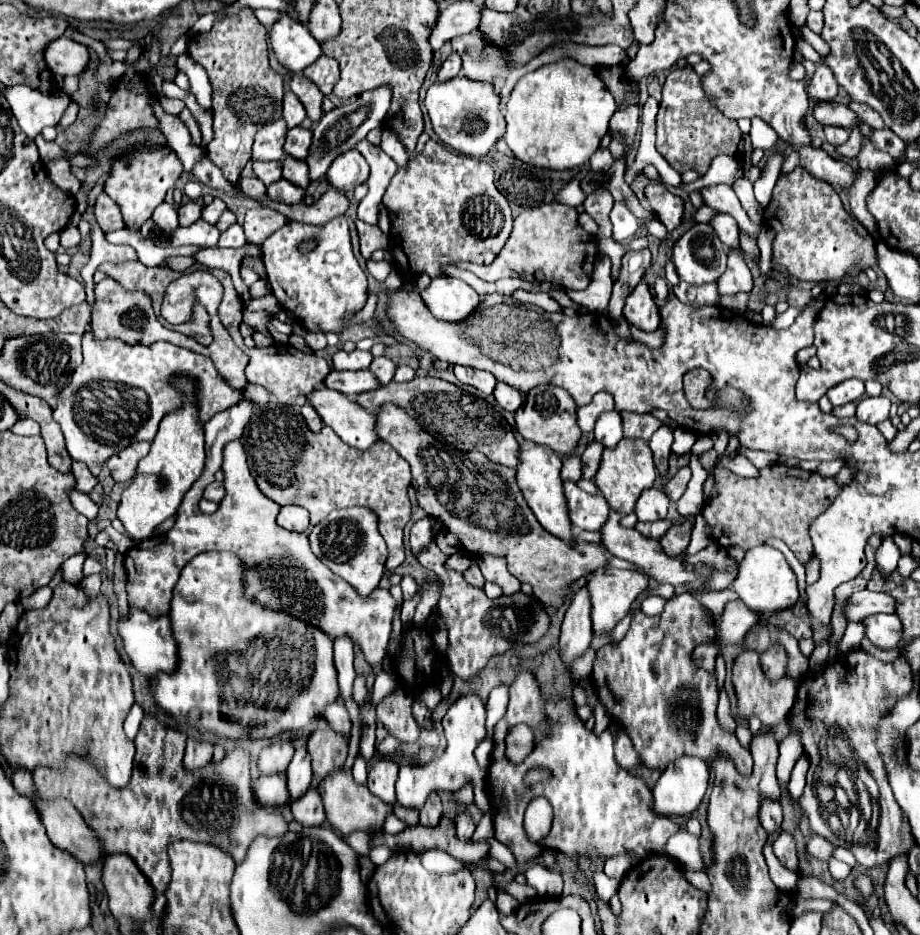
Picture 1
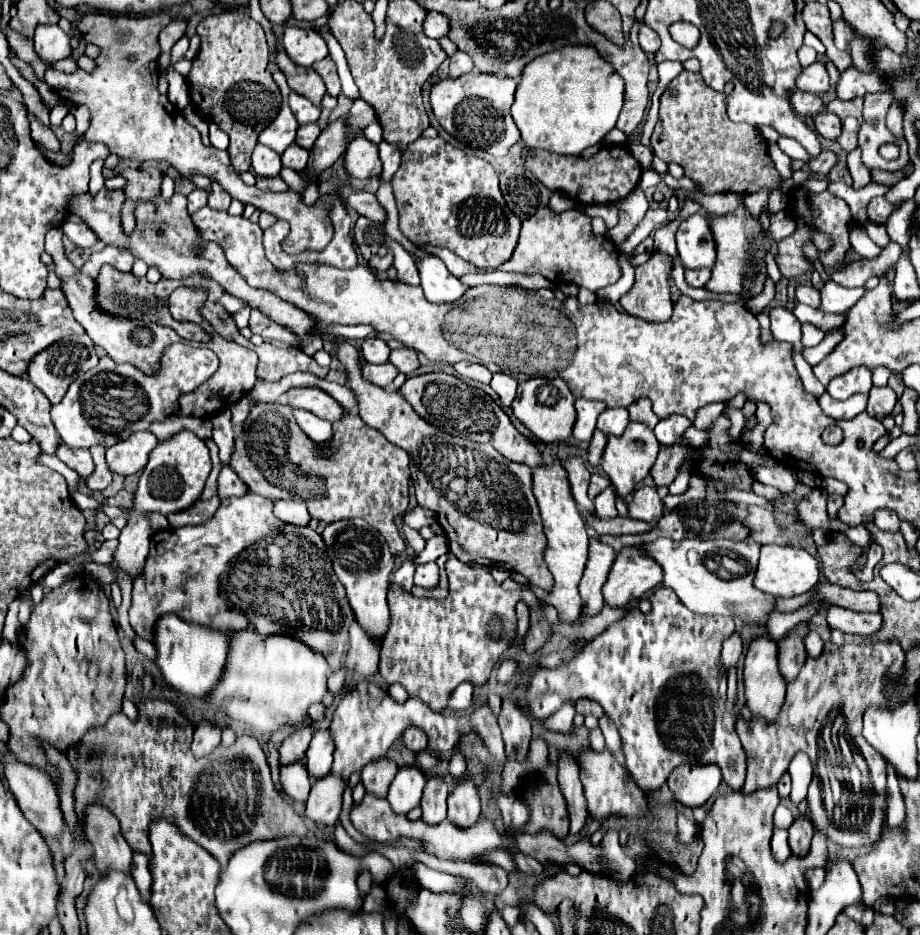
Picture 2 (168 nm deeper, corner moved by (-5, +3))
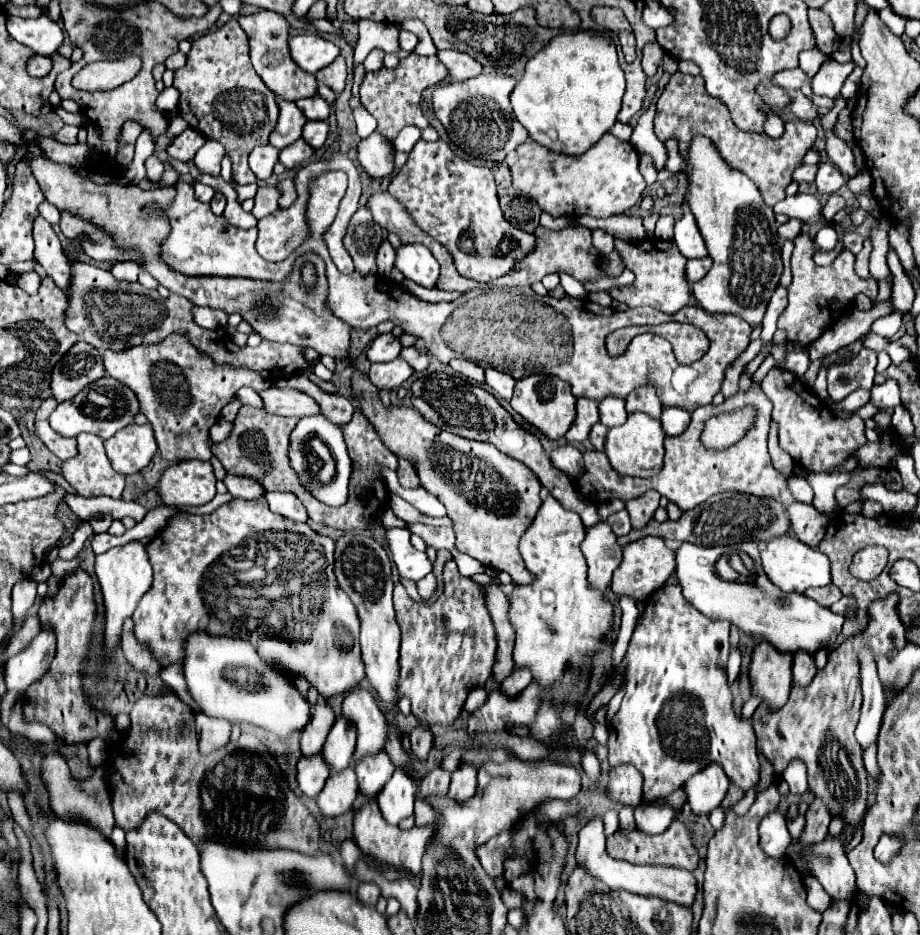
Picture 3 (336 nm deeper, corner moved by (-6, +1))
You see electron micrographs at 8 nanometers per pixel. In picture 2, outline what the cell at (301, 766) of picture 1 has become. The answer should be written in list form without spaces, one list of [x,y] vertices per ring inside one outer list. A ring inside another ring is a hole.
[[[317,731],[307,751],[307,769],[313,779],[325,777],[331,771],[333,751],[335,751],[335,743],[331,741],[331,735],[327,731]]]

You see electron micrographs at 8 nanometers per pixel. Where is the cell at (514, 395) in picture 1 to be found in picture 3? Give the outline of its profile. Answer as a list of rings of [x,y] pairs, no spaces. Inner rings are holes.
[[[486,369],[486,381],[484,381],[498,397],[502,397],[504,401],[512,399],[512,391],[514,391],[514,379],[510,375],[504,375],[502,371],[492,371]]]

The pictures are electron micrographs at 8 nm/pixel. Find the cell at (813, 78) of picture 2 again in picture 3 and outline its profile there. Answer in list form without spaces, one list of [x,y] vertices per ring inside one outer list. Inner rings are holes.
[[[788,69],[788,71],[780,71],[780,73],[776,73],[774,75],[774,79],[772,79],[776,85],[780,85],[780,87],[784,87],[786,91],[798,91],[798,89],[802,89],[802,85],[810,85],[810,77],[804,73],[804,71],[800,71],[800,69]]]

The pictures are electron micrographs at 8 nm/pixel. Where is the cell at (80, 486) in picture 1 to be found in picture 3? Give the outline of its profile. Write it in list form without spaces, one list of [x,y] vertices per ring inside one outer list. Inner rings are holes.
[[[36,421],[36,433],[38,437],[46,443],[46,447],[62,461],[68,461],[72,457],[76,457],[78,449],[76,449],[76,439],[68,439],[68,437],[62,437],[58,435],[50,425],[48,421]]]

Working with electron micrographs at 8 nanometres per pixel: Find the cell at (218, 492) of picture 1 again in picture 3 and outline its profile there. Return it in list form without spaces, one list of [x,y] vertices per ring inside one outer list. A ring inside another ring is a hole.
[[[226,475],[224,485],[226,485],[228,493],[238,499],[256,499],[256,497],[264,495],[264,489],[260,487],[260,483],[256,483],[254,479],[248,479],[248,477]]]

